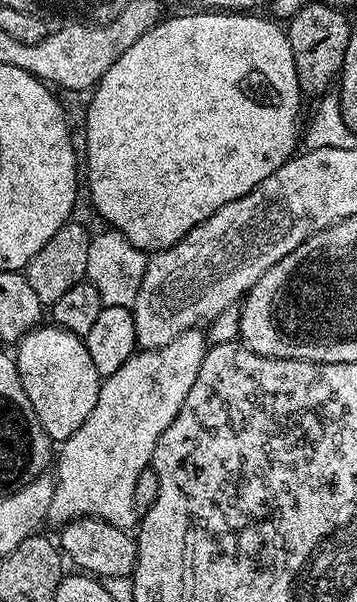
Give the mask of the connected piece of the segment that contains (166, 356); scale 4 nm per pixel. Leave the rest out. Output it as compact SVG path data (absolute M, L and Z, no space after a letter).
M193 329L174 337L174 341L157 351L137 350L118 373L101 382L90 417L82 421L78 433L63 440L61 451L59 448L54 463L56 488L48 510L49 524L63 525L77 517L87 517L125 529L137 526L134 484L142 469L150 466L158 437L178 417L178 409L182 409L194 377L202 369L209 346L205 332Z

